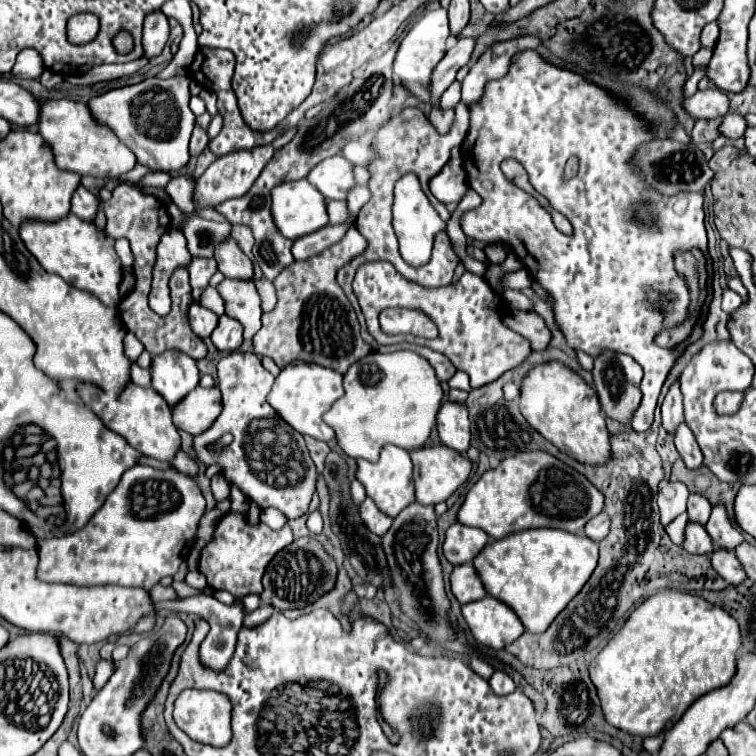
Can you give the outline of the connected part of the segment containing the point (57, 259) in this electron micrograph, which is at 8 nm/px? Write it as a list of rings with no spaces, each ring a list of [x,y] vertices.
[[[70,213],[60,221],[28,221],[28,225],[20,225],[20,237],[44,271],[64,277],[72,287],[92,293],[108,307],[120,303],[118,285],[122,279],[122,265],[114,251],[114,239],[98,231],[94,223],[82,221]]]

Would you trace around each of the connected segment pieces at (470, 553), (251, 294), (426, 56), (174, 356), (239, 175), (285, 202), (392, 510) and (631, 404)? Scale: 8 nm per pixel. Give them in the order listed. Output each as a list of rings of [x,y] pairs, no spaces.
[[[454,523],[446,531],[444,555],[452,565],[472,563],[472,559],[484,549],[490,537],[476,527],[466,527],[462,523]]]
[[[224,279],[218,287],[226,303],[226,315],[240,321],[244,327],[244,339],[252,341],[256,331],[260,329],[260,297],[256,291],[254,281],[240,281],[240,279]]]
[[[436,9],[428,11],[402,39],[396,59],[394,59],[394,79],[398,79],[410,95],[414,95],[422,103],[430,103],[430,75],[432,69],[440,63],[440,59],[446,53],[446,39],[450,37],[450,27],[448,27],[448,11],[446,9]]]
[[[164,351],[152,359],[152,389],[174,407],[184,399],[200,381],[196,361],[180,351]]]
[[[264,145],[264,147],[234,151],[234,153],[228,153],[228,155],[220,157],[220,159],[216,159],[204,171],[204,175],[196,181],[196,189],[194,189],[194,205],[196,205],[196,209],[208,209],[208,207],[214,207],[218,203],[222,203],[224,199],[232,199],[232,197],[240,197],[240,195],[248,193],[248,189],[258,179],[258,175],[262,173],[264,165],[272,159],[272,155],[274,155],[274,147]]]
[[[308,179],[276,185],[272,189],[272,215],[274,215],[274,223],[276,223],[278,231],[292,241],[328,225],[326,199]]]
[[[386,445],[380,453],[380,459],[376,463],[370,461],[358,461],[358,471],[356,477],[364,483],[368,497],[374,499],[380,511],[384,511],[390,517],[396,517],[406,505],[414,503],[414,485],[412,485],[412,459],[410,453],[396,447],[396,445]]]
[[[604,349],[604,353],[594,357],[592,379],[594,379],[594,389],[598,393],[598,399],[600,399],[604,413],[616,421],[630,423],[634,409],[640,405],[638,385],[642,381],[642,367],[626,353],[610,353],[608,349]]]

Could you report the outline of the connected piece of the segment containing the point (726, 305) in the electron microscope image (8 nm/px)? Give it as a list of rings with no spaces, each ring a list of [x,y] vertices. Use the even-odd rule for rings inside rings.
[[[724,289],[722,291],[722,309],[726,313],[736,311],[740,307],[740,303],[742,303],[742,297],[736,291],[732,291],[732,289]]]

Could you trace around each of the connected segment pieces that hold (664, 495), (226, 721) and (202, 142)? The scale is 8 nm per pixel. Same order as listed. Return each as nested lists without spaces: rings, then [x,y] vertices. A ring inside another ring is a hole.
[[[664,479],[660,483],[658,491],[658,507],[662,515],[662,525],[668,525],[674,517],[686,511],[686,499],[688,499],[688,489],[684,483],[674,483]]]
[[[186,689],[174,703],[174,721],[190,739],[204,743],[204,745],[212,745],[212,747],[224,747],[232,739],[230,711],[232,707],[226,695],[216,693],[216,691]]]
[[[194,129],[192,139],[190,139],[190,155],[192,157],[198,157],[206,149],[206,143],[208,143],[206,131],[204,129]]]

